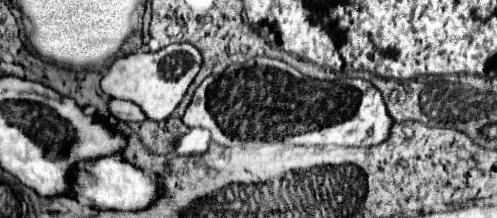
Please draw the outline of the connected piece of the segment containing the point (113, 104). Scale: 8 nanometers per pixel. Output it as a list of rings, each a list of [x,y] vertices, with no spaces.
[[[111,100],[109,102],[109,110],[113,116],[117,116],[119,120],[125,122],[145,122],[147,116],[143,114],[141,106],[135,102],[123,102],[123,100]]]

